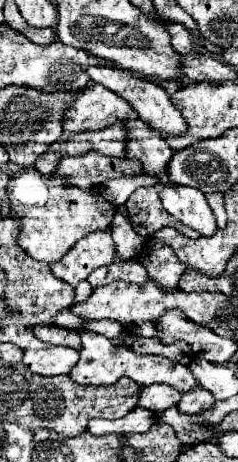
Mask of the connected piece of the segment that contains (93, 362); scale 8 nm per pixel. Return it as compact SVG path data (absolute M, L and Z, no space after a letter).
M82 331L80 337L82 337L80 361L70 371L72 381L76 381L80 385L112 385L120 377L128 377L134 383L138 383L140 387L162 383L162 385L170 385L170 387L178 389L180 393L188 391L188 389L198 389L200 387L198 379L182 363L168 361L166 357L158 357L158 355L140 355L140 353L136 353L132 349L112 345L110 339L106 339L106 337L98 335L98 333L92 333L92 331Z

